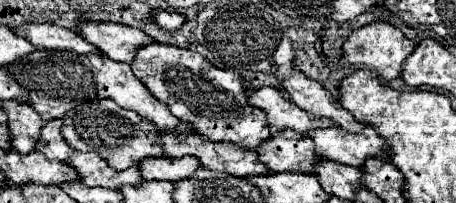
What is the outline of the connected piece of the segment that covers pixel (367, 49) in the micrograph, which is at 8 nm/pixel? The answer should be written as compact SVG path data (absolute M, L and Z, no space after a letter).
M372 22L366 24L358 30L354 30L348 40L342 46L342 56L340 56L340 66L362 66L374 70L380 78L384 80L394 80L402 76L402 66L404 60L412 54L414 42L408 40L398 28L390 26L388 22Z

